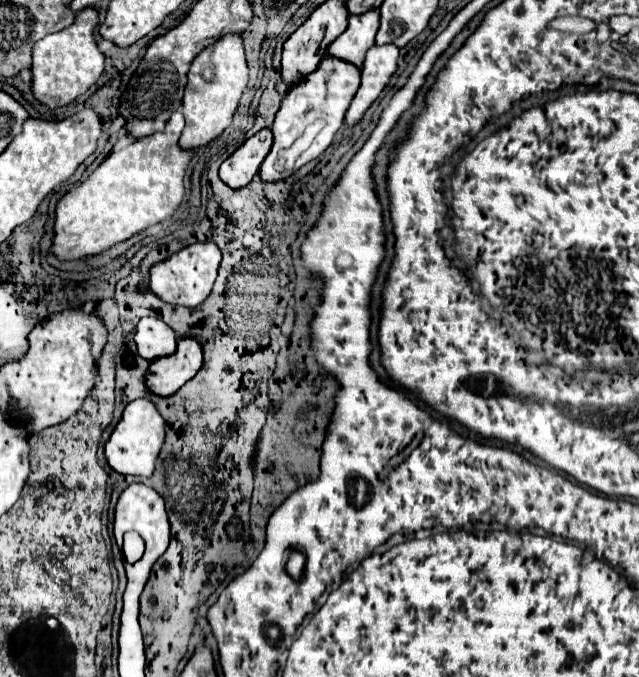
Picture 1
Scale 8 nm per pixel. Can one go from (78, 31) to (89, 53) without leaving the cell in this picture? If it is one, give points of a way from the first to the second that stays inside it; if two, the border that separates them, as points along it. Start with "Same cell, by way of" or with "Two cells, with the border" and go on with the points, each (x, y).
Same cell, by way of (78, 39), (86, 45)

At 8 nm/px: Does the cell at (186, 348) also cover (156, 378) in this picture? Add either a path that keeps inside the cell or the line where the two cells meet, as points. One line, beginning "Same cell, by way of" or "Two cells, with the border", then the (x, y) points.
Same cell, by way of (180, 356), (157, 379)

